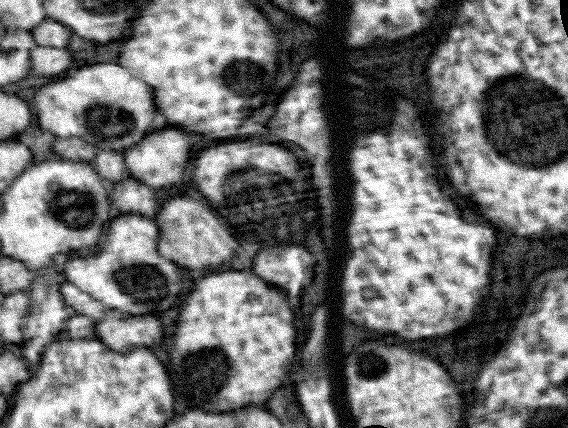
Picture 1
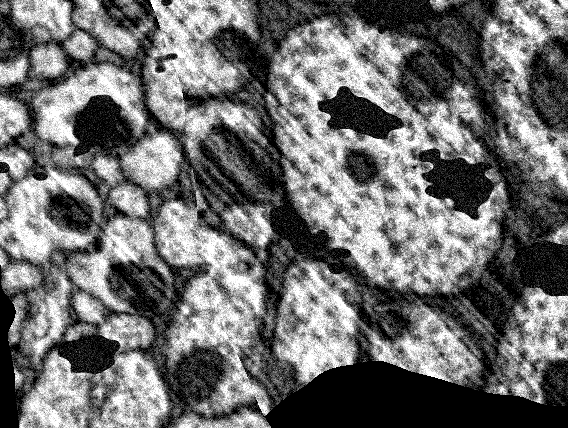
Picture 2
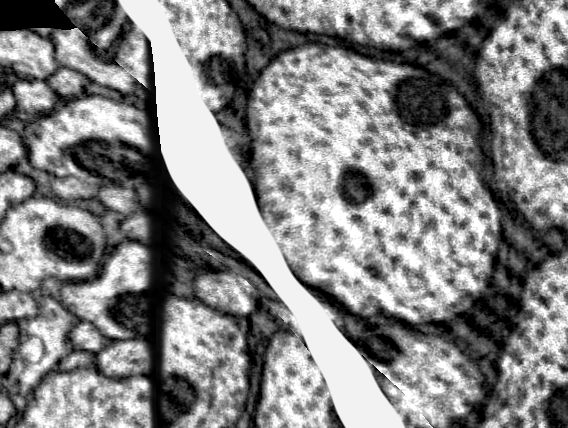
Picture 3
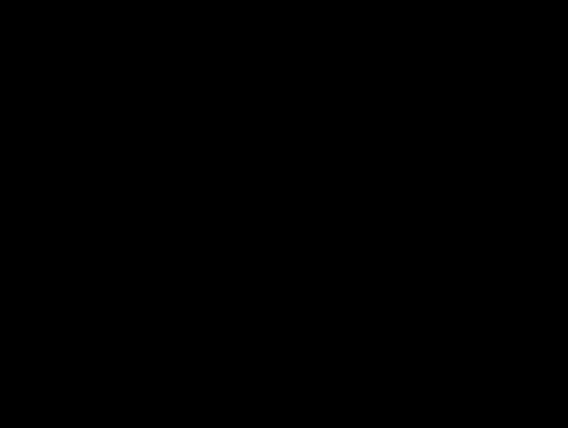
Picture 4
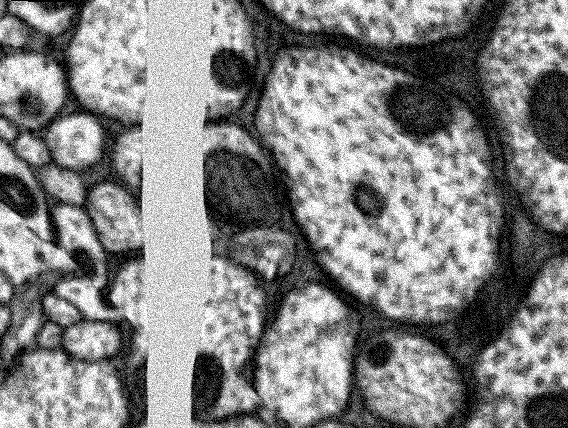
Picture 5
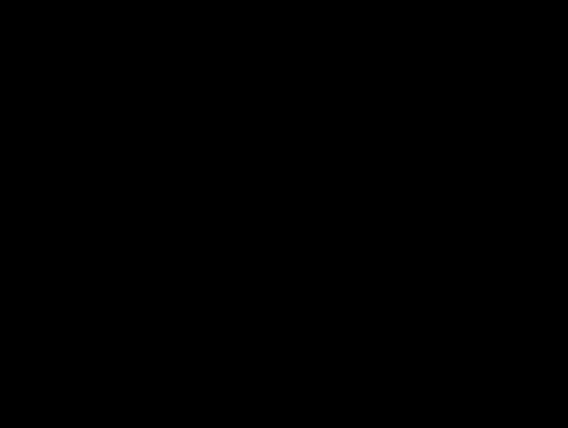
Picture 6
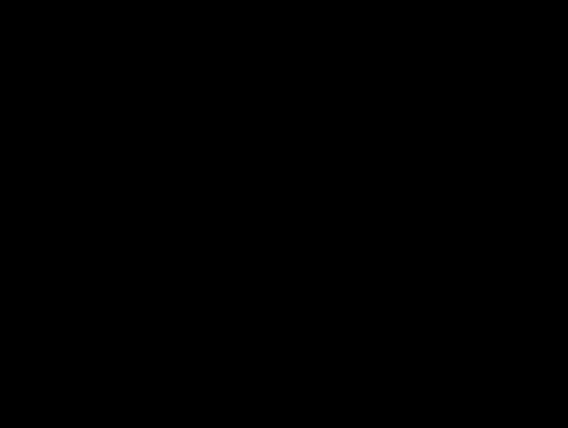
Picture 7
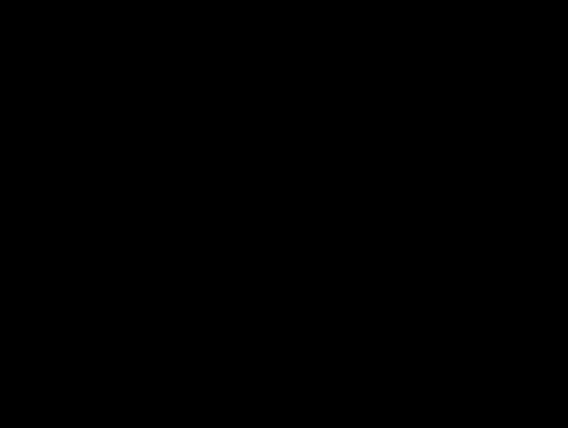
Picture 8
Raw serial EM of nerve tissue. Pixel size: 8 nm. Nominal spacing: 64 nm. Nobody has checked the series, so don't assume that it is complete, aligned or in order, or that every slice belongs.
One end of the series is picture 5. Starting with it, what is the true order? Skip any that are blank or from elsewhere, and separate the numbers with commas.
5, 1, 2, 3

